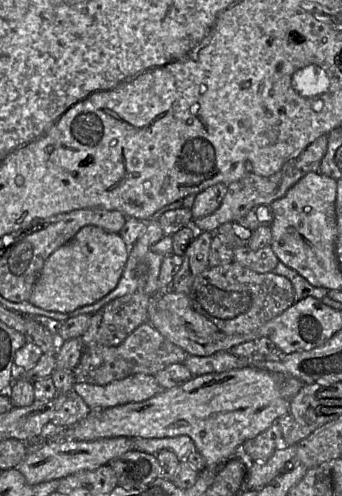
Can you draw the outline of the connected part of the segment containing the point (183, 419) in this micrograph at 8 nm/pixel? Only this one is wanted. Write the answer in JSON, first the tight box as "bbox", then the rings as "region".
{"bbox":[62,367,305,466],"region":[[[254,367],[193,376],[187,382],[171,389],[164,389],[155,396],[136,403],[127,403],[105,409],[92,409],[76,424],[62,429],[62,438],[77,441],[94,441],[101,438],[165,438],[189,436],[196,450],[204,457],[206,466],[225,464],[236,449],[249,439],[267,430],[290,411],[291,400],[305,384],[292,376],[272,373]]]}

